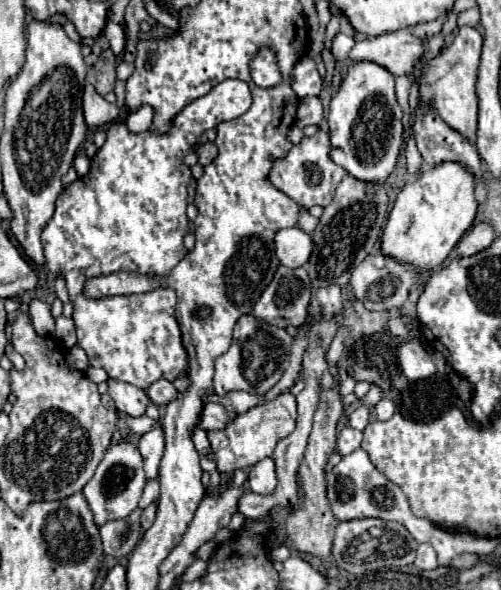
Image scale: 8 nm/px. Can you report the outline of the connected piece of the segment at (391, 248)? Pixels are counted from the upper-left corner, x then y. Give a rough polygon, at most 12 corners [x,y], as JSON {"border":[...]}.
{"border":[[424,167],[396,197],[382,253],[440,267],[476,217],[472,171]]}

